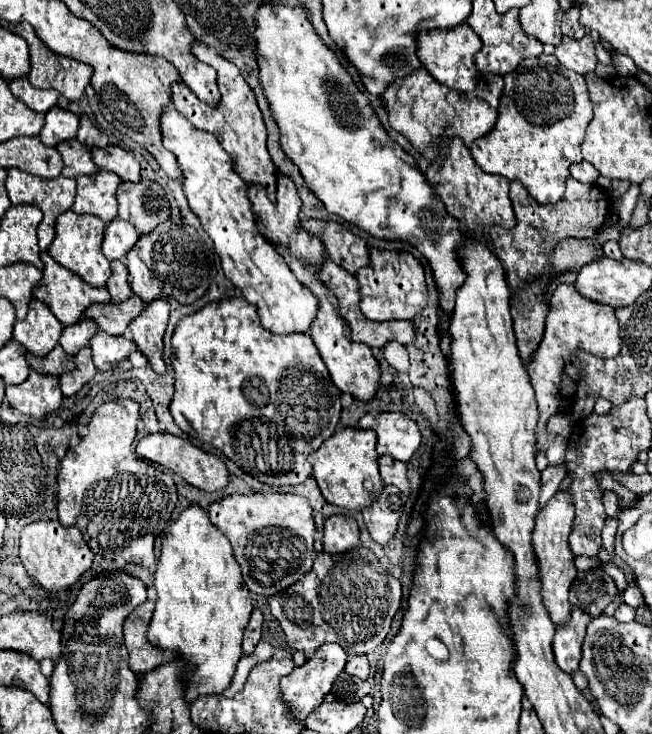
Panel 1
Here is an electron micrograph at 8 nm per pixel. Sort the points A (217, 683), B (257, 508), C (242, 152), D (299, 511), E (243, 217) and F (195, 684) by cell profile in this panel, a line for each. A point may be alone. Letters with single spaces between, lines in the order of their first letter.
A F
B D
C
E

